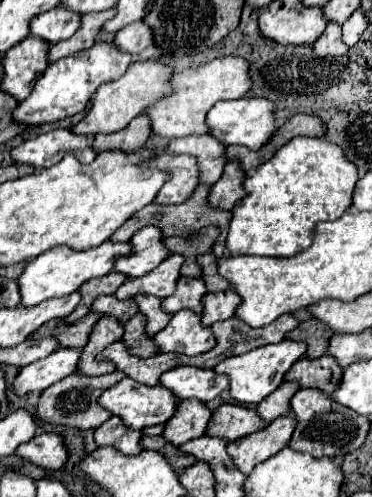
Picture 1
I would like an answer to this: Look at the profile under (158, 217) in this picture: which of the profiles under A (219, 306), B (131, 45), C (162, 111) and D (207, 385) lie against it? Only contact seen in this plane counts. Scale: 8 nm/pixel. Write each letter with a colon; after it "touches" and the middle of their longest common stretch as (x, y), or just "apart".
A: apart
B: apart
C: apart
D: apart

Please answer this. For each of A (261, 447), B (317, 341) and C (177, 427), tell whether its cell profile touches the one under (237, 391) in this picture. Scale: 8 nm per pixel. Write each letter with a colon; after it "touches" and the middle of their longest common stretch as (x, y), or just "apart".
A: apart
B: touches (299, 340)
C: apart

